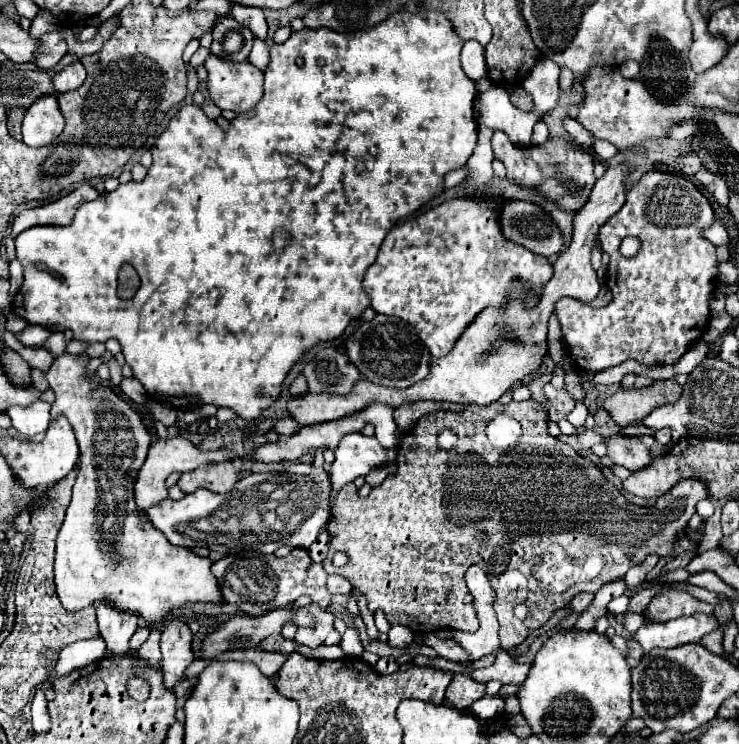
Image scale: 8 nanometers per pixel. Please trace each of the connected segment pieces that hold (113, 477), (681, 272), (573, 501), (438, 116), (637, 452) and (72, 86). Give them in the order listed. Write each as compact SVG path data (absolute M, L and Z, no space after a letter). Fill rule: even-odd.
M62 354L46 372L48 384L56 394L56 402L52 404L52 420L58 416L66 416L80 444L78 478L72 490L72 502L68 506L64 524L56 540L54 584L62 606L66 610L78 612L90 604L106 602L116 610L136 614L144 618L148 626L154 626L174 618L174 612L188 604L224 604L220 586L216 584L216 578L210 572L210 558L200 558L188 548L172 546L166 540L166 536L154 530L152 524L134 506L134 480L142 462L146 460L152 436L144 428L140 414L128 404L128 400L124 400L120 394L106 386L98 386L96 378L84 376L86 364L86 358Z
M652 170L640 178L640 182L626 194L626 204L600 228L602 250L610 254L608 264L608 288L614 300L604 308L590 308L580 300L562 298L556 302L556 318L562 330L562 342L568 348L568 356L576 368L584 372L604 372L624 360L636 360L642 366L672 366L676 364L690 344L698 340L708 324L708 302L714 294L716 282L716 246L702 238L702 230L714 222L714 210L702 192L686 178L678 174L666 174ZM626 236L640 240L640 250L632 258L620 254L620 242Z
M526 400L526 402L510 402L510 404L500 404L494 402L490 406L466 406L464 412L454 414L454 412L436 412L436 414L426 414L424 418L420 418L414 428L410 430L410 434L404 434L398 446L398 458L396 458L396 476L386 478L378 488L374 488L366 498L360 498L356 492L356 486L350 482L346 484L334 504L332 504L332 516L328 522L328 532L330 532L330 552L328 558L322 562L324 570L328 574L340 574L344 576L354 588L358 588L366 600L368 600L368 610L374 614L376 610L382 610L388 624L402 624L406 628L410 628L414 634L430 634L430 632L438 632L442 628L452 628L452 630L462 630L462 632L476 632L478 630L478 618L476 618L476 610L472 604L472 594L464 582L464 574L472 564L478 564L492 588L496 590L498 598L494 602L496 614L498 614L498 624L500 624L500 642L504 650L512 650L516 646L520 646L534 630L542 628L550 616L558 610L564 608L572 602L572 598L580 592L598 592L604 584L620 580L626 576L626 572L640 564L646 556L656 554L656 556L668 556L674 548L676 538L686 530L688 520L692 518L692 514L696 512L696 504L704 498L708 498L706 486L698 480L682 480L678 482L666 496L660 496L656 500L656 504L652 508L642 508L636 506L632 502L628 502L602 474L602 470L588 458L580 456L572 446L568 446L566 442L560 442L558 438L550 436L546 430L546 420L548 414L544 410L544 406L536 400ZM438 426L444 426L448 430L452 430L458 436L458 442L452 446L452 450L440 450L438 448ZM334 552L344 552L348 556L348 562L344 566L334 566L332 564L332 556ZM518 604L524 604L528 608L526 618L516 618L514 616L514 608Z
M394 12L384 22L354 34L338 34L326 28L292 32L284 44L274 44L270 50L272 62L264 72L264 98L260 98L254 110L238 114L228 130L222 130L210 120L200 106L182 106L150 148L154 162L142 182L132 180L120 184L114 192L106 192L94 202L82 204L74 222L68 226L36 226L34 230L18 234L14 242L16 258L24 266L24 284L12 304L12 312L28 324L50 328L50 332L72 330L74 340L86 344L104 344L106 340L116 338L134 378L142 382L150 398L166 398L176 409L214 404L218 408L232 408L244 420L256 420L280 396L280 388L290 368L316 344L340 338L350 320L358 318L370 306L370 298L362 288L362 278L368 266L374 264L388 230L400 218L414 214L434 196L442 194L444 176L450 170L464 166L472 156L478 138L478 124L474 120L474 98L478 92L476 82L470 80L460 66L462 44L464 42L454 34L450 20L442 12ZM298 56L304 60L302 66L296 64ZM300 158L308 158L308 168L296 168ZM310 160L316 160L318 168L312 168ZM358 160L364 160L364 172L358 172ZM126 262L132 264L140 276L140 288L130 300L116 296L116 276ZM270 390L274 390L274 398L262 398Z
M622 434L610 436L606 438L606 446L608 446L608 456L612 458L612 462L628 468L630 472L646 468L652 460L648 454L648 448L640 440L630 436L622 436Z
M76 60L72 64L68 64L62 72L58 72L54 78L52 78L52 84L54 84L54 90L56 92L70 92L70 90L76 90L84 84L86 80L86 70L84 66Z

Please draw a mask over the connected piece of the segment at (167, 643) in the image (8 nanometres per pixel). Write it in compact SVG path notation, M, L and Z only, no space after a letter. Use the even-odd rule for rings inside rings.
M168 622L162 632L162 678L168 690L184 680L184 672L194 660L192 632L184 622Z

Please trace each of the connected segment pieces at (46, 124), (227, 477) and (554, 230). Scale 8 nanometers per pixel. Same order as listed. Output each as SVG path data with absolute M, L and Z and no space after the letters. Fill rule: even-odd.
M56 94L40 96L28 110L22 122L22 140L26 146L42 148L58 138L64 130L64 116Z
M222 462L206 468L198 468L194 472L186 472L180 476L178 486L182 492L190 494L198 488L206 488L214 494L226 494L238 482L238 472L234 470L232 462Z
M508 200L502 212L502 232L508 240L540 256L560 254L564 246L562 232L552 216L532 202Z

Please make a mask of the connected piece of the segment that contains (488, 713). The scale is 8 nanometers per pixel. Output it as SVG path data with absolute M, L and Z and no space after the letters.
M484 696L484 698L476 700L474 704L470 704L470 706L466 708L466 712L474 714L474 716L480 718L480 720L494 718L494 714L498 716L498 714L502 714L502 710L504 710L504 700L498 698L498 696Z

